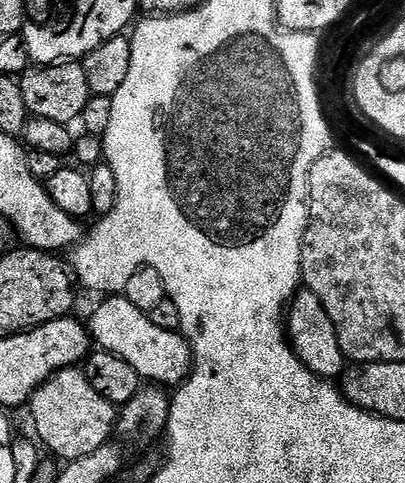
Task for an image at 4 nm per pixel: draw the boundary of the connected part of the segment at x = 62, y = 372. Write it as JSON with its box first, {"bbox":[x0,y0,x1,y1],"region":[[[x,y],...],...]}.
{"bbox":[30,367,118,463],"region":[[[73,367],[71,369],[59,369],[52,378],[32,397],[30,410],[32,409],[32,425],[36,428],[35,436],[39,444],[45,450],[49,449],[53,458],[67,463],[78,459],[82,455],[94,455],[103,445],[109,444],[113,440],[112,432],[118,429],[118,409],[117,406],[111,405],[86,379],[83,368]]]}

